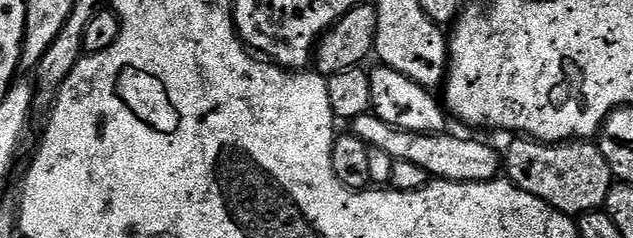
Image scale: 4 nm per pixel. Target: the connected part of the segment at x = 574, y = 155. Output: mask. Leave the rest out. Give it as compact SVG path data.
M524 136L514 137L512 141L509 151L503 154L503 170L514 186L523 192L531 192L531 196L539 196L570 216L597 212L604 207L615 179L600 145L589 140L547 143Z

